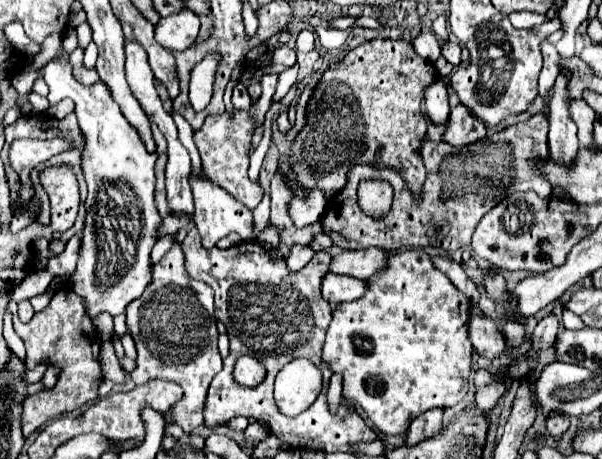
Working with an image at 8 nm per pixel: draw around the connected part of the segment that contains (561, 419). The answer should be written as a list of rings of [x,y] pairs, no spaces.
[[[551,414],[547,418],[547,430],[551,436],[557,436],[557,432],[565,432],[569,428],[569,416],[565,414]]]

